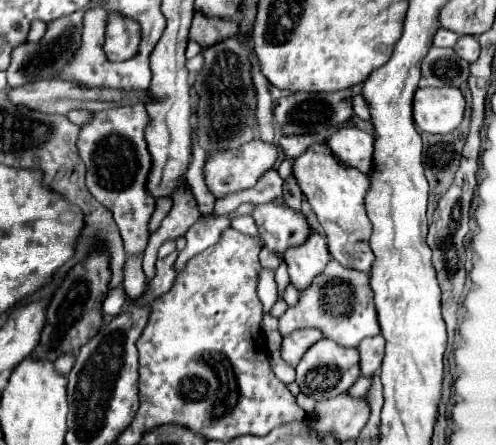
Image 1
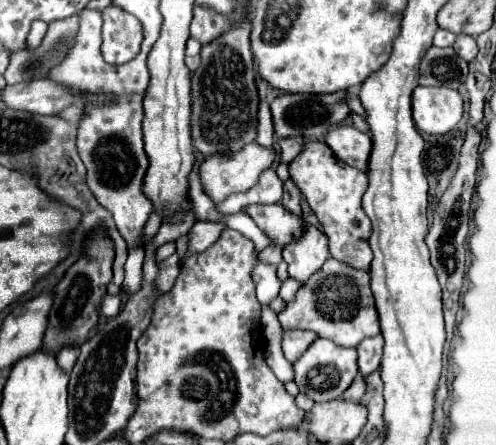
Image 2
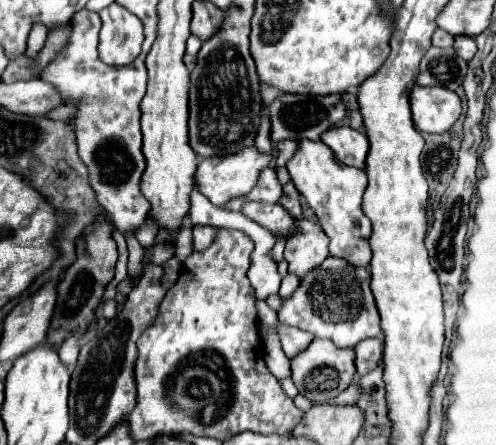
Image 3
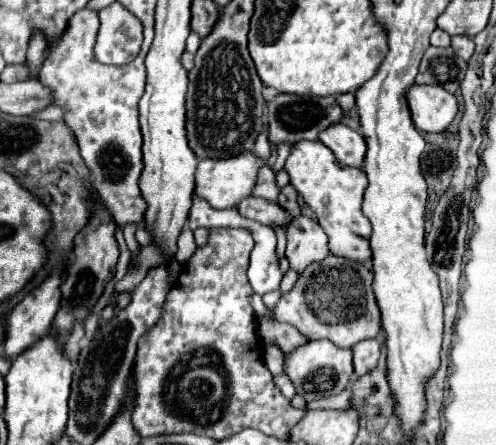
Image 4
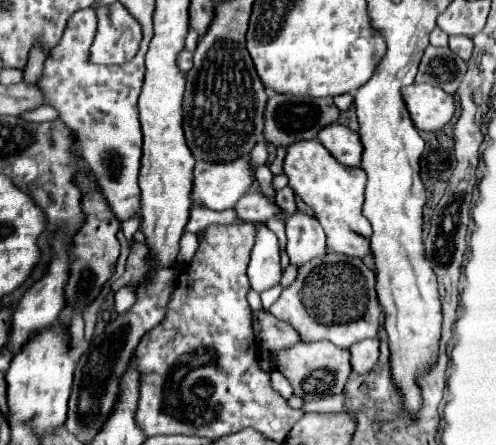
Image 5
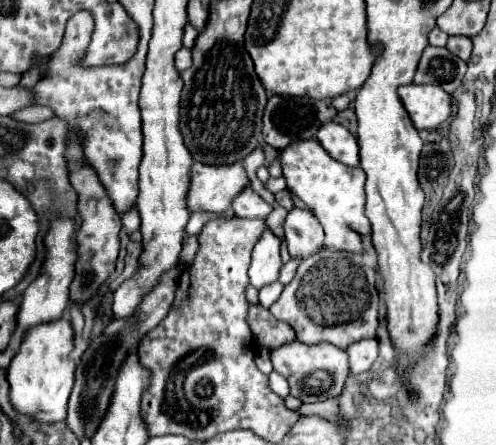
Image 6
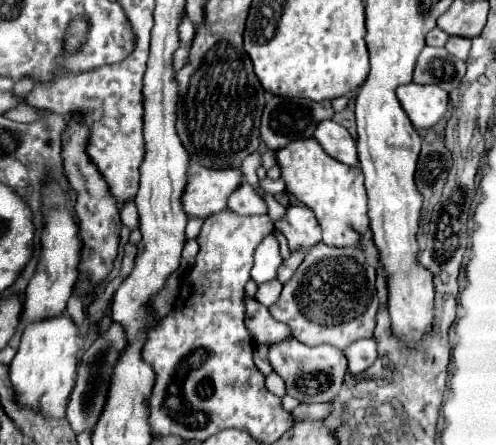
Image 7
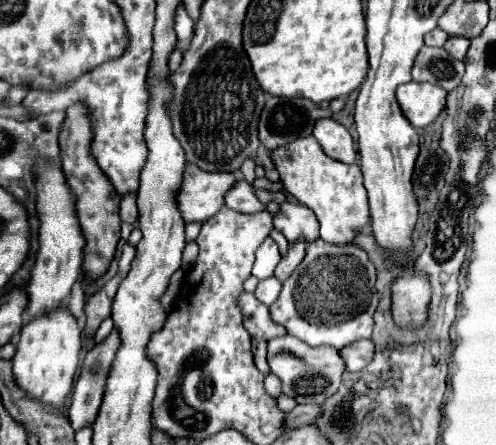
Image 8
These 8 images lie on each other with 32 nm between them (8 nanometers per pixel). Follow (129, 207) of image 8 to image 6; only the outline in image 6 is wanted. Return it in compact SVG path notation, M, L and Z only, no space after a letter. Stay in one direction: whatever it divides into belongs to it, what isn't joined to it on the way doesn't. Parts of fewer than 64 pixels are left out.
M130 208L128 212L124 212L122 216L122 224L124 224L124 230L128 234L132 234L134 230L138 230L138 224L140 224L140 218L138 218L138 212L134 208Z

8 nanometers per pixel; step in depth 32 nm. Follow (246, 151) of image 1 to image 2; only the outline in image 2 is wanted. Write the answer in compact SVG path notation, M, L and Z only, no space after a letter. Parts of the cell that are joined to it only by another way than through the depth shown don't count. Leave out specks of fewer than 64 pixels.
M256 142L244 146L240 152L230 152L226 156L208 156L202 160L200 164L200 182L202 182L202 188L204 192L212 198L214 204L220 204L222 200L226 200L230 194L236 194L236 192L248 192L256 182L258 182L258 176L260 172L264 172L266 168L272 166L276 154L274 150L268 150L268 148L262 148L258 146Z

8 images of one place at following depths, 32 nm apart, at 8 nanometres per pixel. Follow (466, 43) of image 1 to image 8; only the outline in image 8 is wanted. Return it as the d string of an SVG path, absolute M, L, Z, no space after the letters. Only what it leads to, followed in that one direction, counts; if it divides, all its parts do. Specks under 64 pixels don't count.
M450 36L444 44L444 50L450 54L450 56L456 56L456 60L464 60L466 58L466 52L468 52L468 44L470 40L468 38L462 38L462 36Z

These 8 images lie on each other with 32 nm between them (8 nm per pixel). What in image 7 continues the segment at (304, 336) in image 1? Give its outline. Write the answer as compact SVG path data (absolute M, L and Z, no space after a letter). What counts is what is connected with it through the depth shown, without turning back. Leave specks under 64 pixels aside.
M244 296L244 308L246 308L246 318L244 318L246 328L256 342L272 344L272 342L278 342L278 340L284 340L290 336L288 328L284 324L276 322L270 316L268 308L264 304L260 304L258 300Z

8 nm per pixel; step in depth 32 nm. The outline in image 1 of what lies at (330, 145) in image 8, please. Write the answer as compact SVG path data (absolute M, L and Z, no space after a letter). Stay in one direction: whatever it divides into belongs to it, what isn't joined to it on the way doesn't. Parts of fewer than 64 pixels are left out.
M342 126L328 136L326 144L330 146L330 150L334 150L334 156L344 164L358 168L364 174L372 174L372 134L366 134L356 126Z

